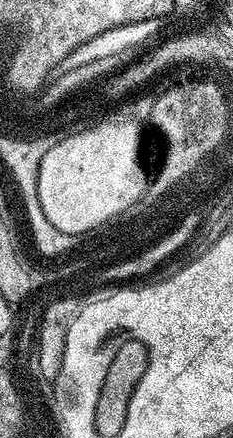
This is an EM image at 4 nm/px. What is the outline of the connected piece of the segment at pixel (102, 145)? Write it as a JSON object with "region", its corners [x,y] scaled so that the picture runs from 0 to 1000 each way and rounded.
{"region":[[[442,279],[378,297],[326,295],[193,347],[167,377],[159,438],[193,493],[262,530],[399,516],[451,484],[524,484],[562,454],[618,443],[622,406],[597,381],[597,324],[562,297]]]}

